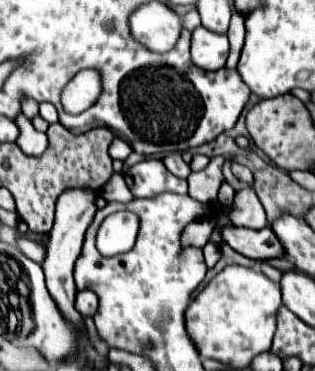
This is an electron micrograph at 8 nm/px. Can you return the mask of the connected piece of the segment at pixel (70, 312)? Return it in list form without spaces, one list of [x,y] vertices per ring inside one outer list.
[[[66,190],[66,194],[62,194],[62,198],[58,198],[58,206],[56,206],[56,220],[54,220],[54,228],[48,234],[48,244],[46,244],[46,258],[42,262],[44,274],[46,274],[46,286],[50,296],[54,298],[54,302],[58,304],[60,314],[76,328],[78,334],[78,346],[86,348],[88,346],[88,334],[86,334],[86,326],[84,326],[84,318],[82,314],[74,308],[74,298],[76,298],[76,284],[74,284],[74,264],[82,252],[82,244],[84,244],[84,232],[90,226],[94,214],[96,214],[96,206],[94,206],[94,198],[96,194],[90,194],[90,190]]]

